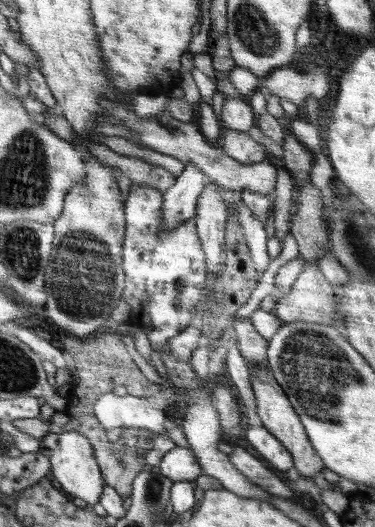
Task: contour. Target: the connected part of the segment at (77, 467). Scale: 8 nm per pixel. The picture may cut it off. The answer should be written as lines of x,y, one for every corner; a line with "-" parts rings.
50,431
40,439
39,452
51,463
50,476
66,495
80,497
90,504
99,502
103,487
106,485
100,466
97,464
90,440
76,431

